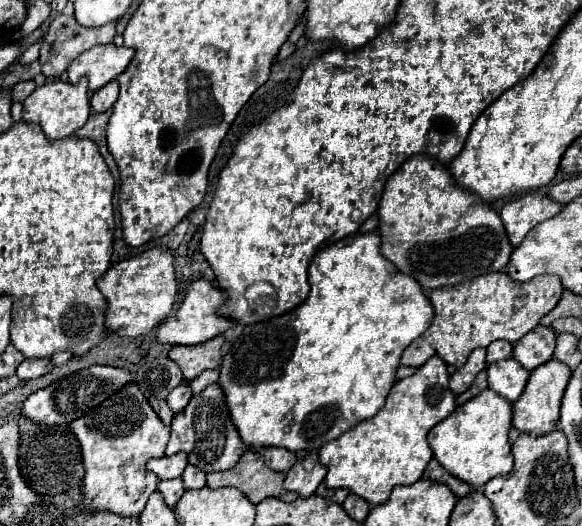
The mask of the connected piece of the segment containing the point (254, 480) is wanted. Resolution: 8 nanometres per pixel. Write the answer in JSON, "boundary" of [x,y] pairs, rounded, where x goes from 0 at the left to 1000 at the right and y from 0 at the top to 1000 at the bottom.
{"boundary":[[[426,856],[412,871],[405,890],[357,901],[357,928],[402,924],[412,935],[419,935],[433,958],[447,958],[454,947],[464,943],[491,954],[505,954],[512,947],[509,935],[491,935],[485,916],[488,916],[488,901],[460,894],[454,871],[440,856],[436,859]]]}

